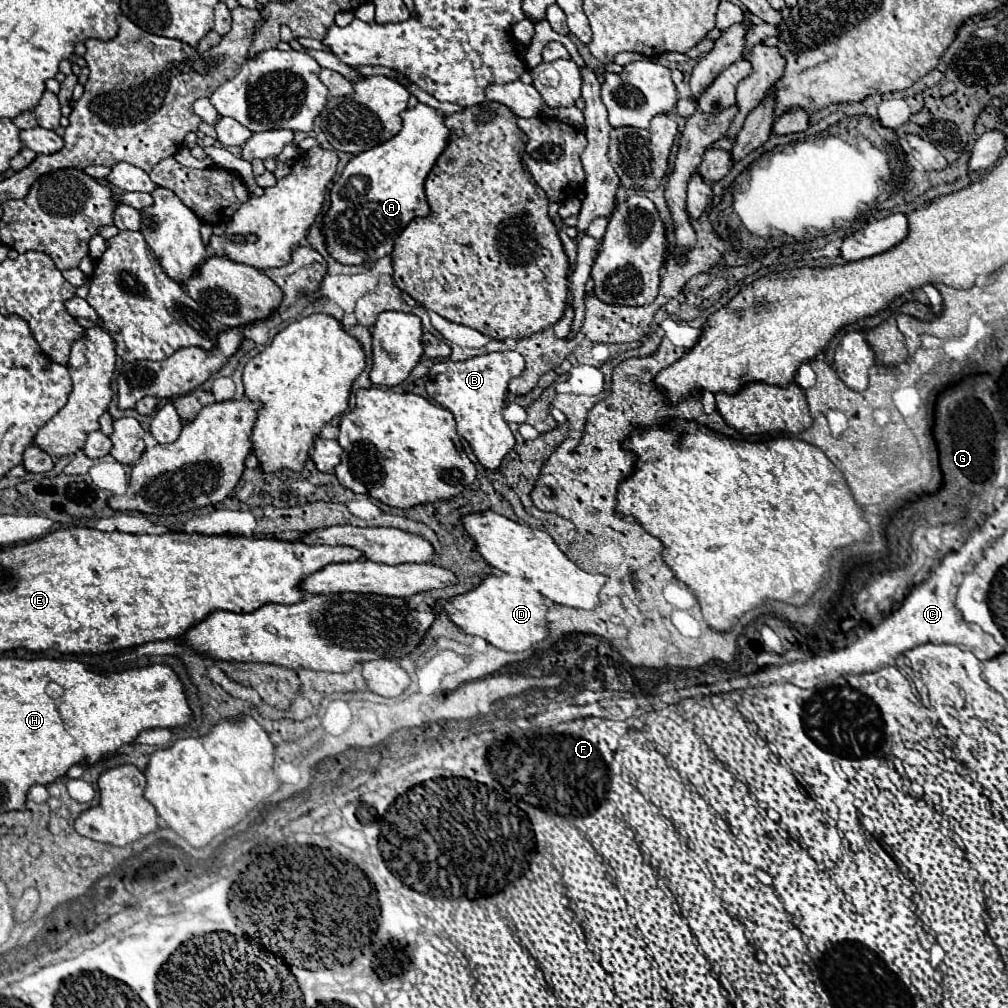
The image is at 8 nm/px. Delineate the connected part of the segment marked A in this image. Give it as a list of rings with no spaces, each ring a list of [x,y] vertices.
[[[417,104],[403,114],[403,128],[389,142],[357,154],[331,186],[331,208],[325,214],[327,250],[341,264],[363,264],[391,254],[401,230],[417,216],[429,214],[425,178],[449,144],[445,118],[431,106]]]

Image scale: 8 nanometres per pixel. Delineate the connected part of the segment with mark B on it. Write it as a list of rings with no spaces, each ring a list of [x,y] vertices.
[[[491,352],[485,356],[475,356],[463,362],[439,360],[431,366],[427,374],[429,396],[457,420],[457,432],[473,448],[477,460],[485,468],[499,468],[503,456],[515,446],[515,438],[503,420],[503,404],[507,398],[507,386],[511,378],[519,376],[525,368],[525,360],[517,352]]]

